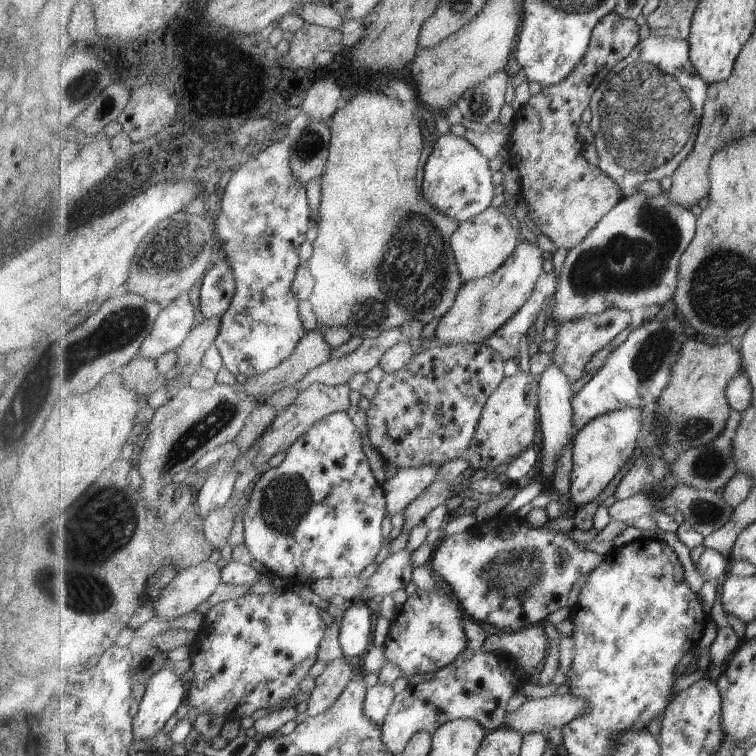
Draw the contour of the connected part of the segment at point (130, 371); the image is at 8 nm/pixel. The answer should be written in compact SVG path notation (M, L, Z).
M137 355L120 369L125 378L125 388L135 390L141 396L150 396L164 383L157 370L157 362Z

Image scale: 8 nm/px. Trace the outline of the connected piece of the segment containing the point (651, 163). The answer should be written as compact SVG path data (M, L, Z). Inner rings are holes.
M649 34L624 58L601 82L593 96L593 122L591 128L597 136L598 167L617 182L624 197L629 197L636 186L649 180L663 180L675 174L683 161L691 154L699 134L700 122L704 114L705 100L711 86L707 84L690 59L691 47L688 40L657 38Z

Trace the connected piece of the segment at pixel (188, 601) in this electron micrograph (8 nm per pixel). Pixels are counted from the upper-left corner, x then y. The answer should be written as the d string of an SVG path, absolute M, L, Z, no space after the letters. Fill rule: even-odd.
M210 561L183 569L153 602L155 616L169 622L177 620L193 612L223 582L222 568Z

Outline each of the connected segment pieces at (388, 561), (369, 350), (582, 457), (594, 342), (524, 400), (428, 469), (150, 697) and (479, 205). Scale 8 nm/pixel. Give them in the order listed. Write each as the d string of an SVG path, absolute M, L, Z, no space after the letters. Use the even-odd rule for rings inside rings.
M407 548L398 551L388 557L378 566L375 573L369 579L369 586L363 590L363 594L357 600L371 603L371 598L375 596L391 596L393 592L405 590L407 584L411 582L415 566L411 564L412 552Z
M401 327L386 330L379 336L364 339L352 353L331 358L325 364L310 370L295 386L300 392L313 383L325 383L329 386L348 383L355 374L366 373L379 366L383 354L389 348L407 341Z
M623 408L607 412L589 422L573 439L573 462L571 472L570 499L581 508L587 503L597 503L598 496L609 486L609 482L623 470L627 462L633 461L639 453L639 436L643 430L643 410L641 408Z
M610 308L603 314L587 314L587 316L579 318L579 320L573 320L573 322L561 322L555 338L557 342L556 348L552 353L554 362L567 374L571 384L573 384L587 373L587 367L593 360L593 356L611 344L613 338L619 336L619 332L623 332L631 324L631 312L619 310L619 308Z
M518 370L507 377L489 397L466 455L473 471L485 470L489 475L493 475L497 466L511 464L533 446L535 434L539 430L539 386L540 378L530 371Z
M435 464L419 468L402 468L385 484L385 502L387 516L403 513L414 500L417 500L437 478L438 468Z
M172 660L145 686L134 716L134 739L149 742L173 718L187 696L185 680L175 674Z
M455 134L437 135L432 138L433 151L424 171L423 196L443 214L464 222L480 215L491 207L495 198L493 171L489 168L489 158L469 142L467 138Z

